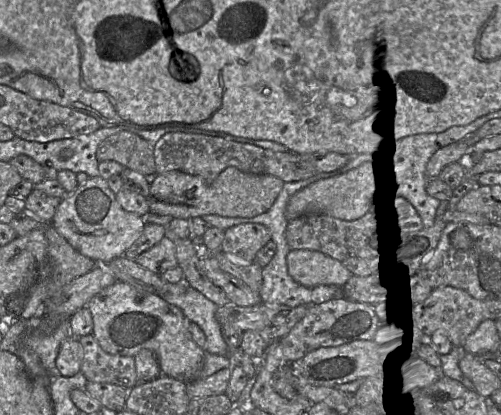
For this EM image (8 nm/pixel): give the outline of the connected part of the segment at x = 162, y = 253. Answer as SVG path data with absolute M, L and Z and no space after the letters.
M165 235L158 243L137 256L134 261L155 274L161 274L178 266L174 242Z

